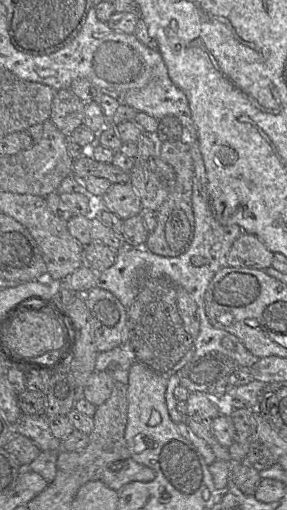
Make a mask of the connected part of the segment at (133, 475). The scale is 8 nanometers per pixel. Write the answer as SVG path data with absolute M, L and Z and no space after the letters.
M129 458L106 467L100 481L108 488L119 491L131 482L151 482L154 478L155 472L152 469Z

